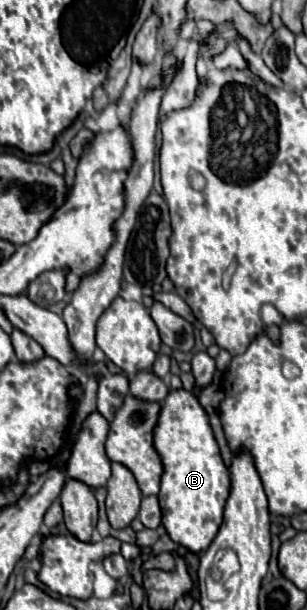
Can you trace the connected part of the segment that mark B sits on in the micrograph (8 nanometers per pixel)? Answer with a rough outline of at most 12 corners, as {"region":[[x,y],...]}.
{"region":[[192,392],[166,396],[154,430],[162,524],[202,554],[230,474]]}

